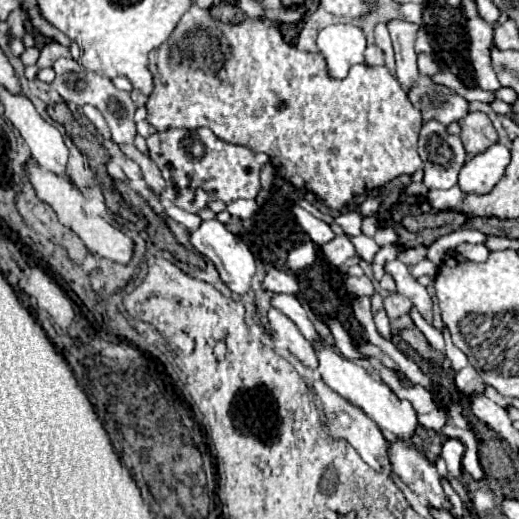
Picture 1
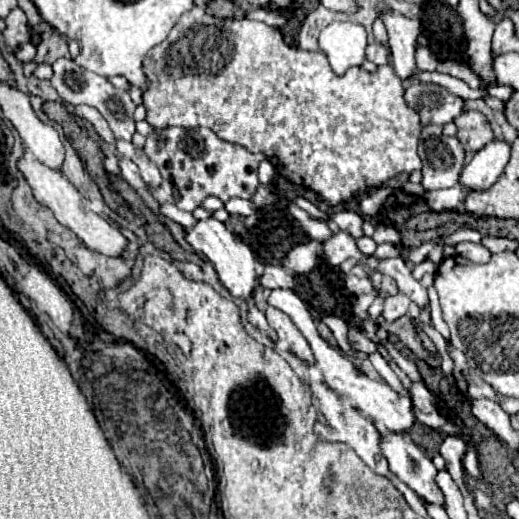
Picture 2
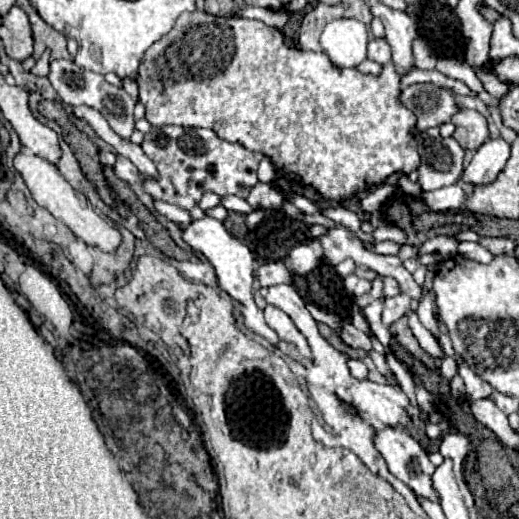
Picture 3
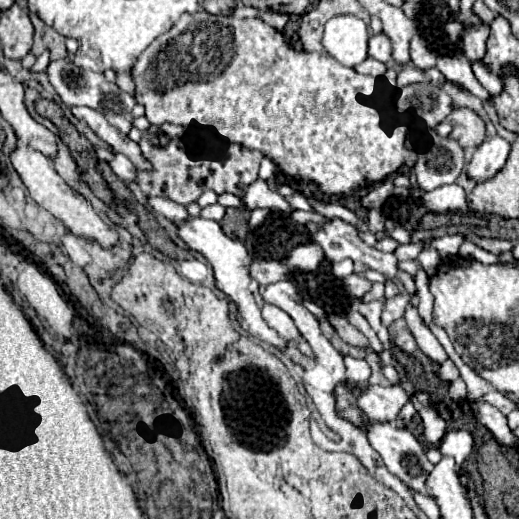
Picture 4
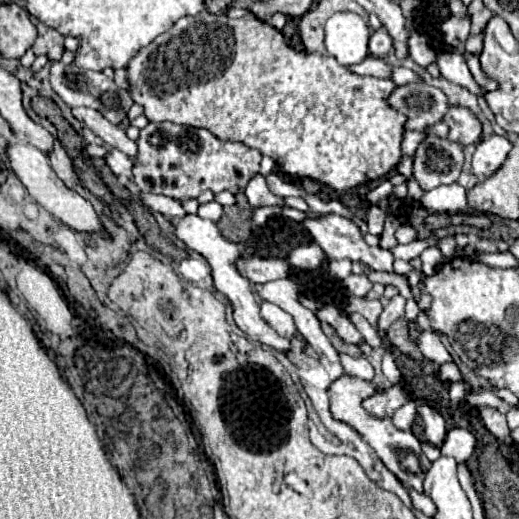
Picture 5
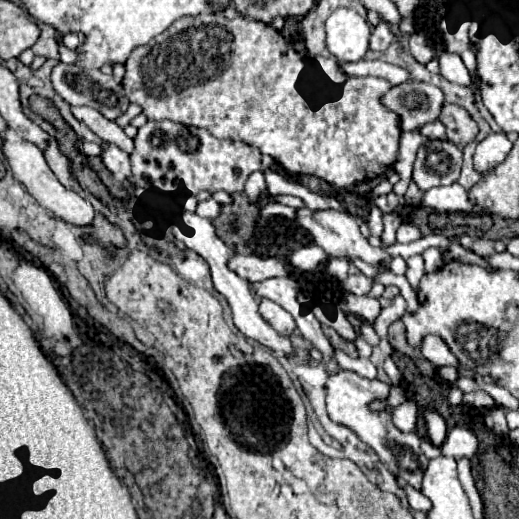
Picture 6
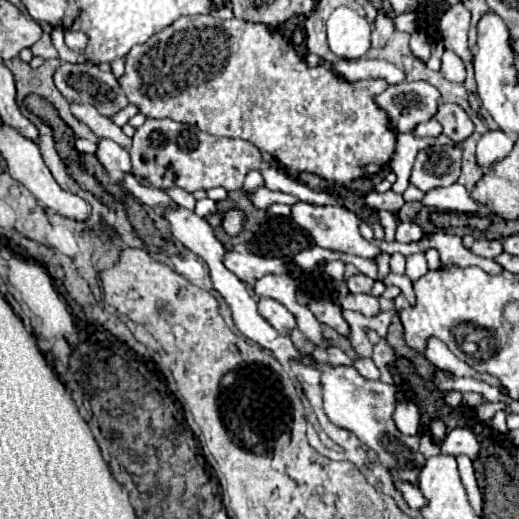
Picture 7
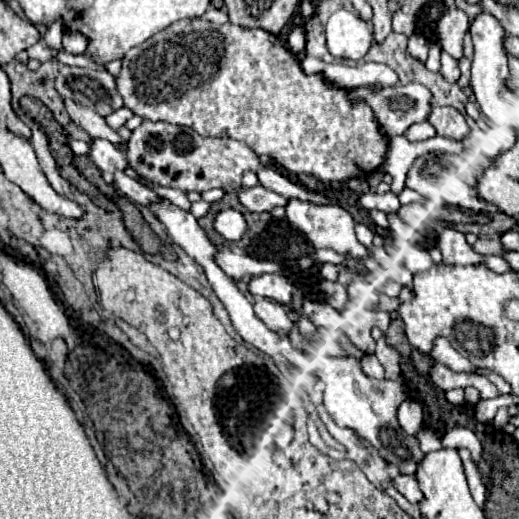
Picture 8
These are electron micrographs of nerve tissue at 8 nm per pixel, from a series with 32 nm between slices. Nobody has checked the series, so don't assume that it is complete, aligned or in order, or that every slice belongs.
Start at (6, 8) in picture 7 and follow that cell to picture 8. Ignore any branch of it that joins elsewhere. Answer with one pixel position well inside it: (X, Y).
(4, 34)

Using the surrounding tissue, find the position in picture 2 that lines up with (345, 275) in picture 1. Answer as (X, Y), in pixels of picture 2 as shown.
(345, 275)

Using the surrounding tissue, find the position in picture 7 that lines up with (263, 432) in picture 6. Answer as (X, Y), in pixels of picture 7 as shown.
(263, 432)

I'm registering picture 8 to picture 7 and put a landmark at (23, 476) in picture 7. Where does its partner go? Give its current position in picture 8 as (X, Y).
(21, 479)

